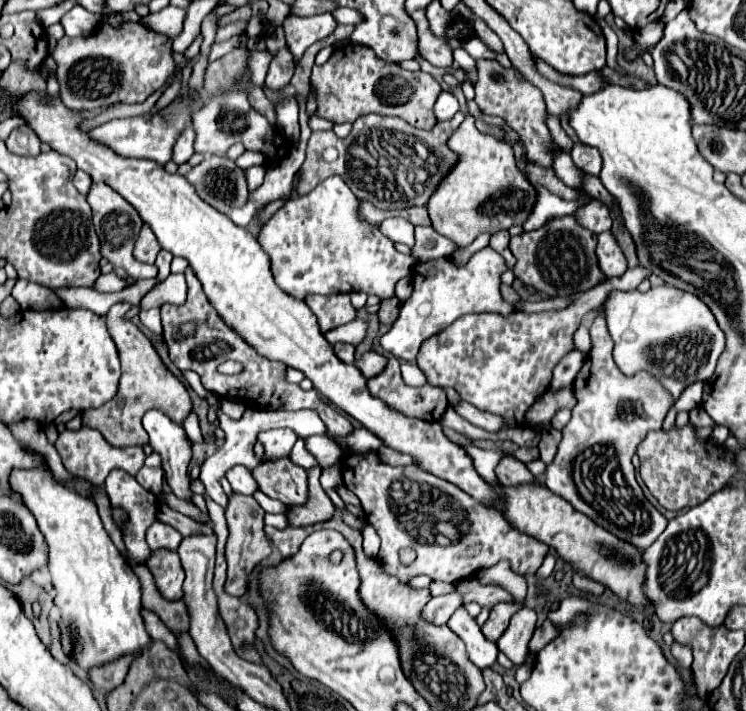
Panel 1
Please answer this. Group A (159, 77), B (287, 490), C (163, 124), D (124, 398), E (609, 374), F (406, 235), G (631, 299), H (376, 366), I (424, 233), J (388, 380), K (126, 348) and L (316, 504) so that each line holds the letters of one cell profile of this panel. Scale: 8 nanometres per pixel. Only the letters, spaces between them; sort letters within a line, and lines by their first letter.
A
B
C
D K
E
F
G
H
I
J
L

